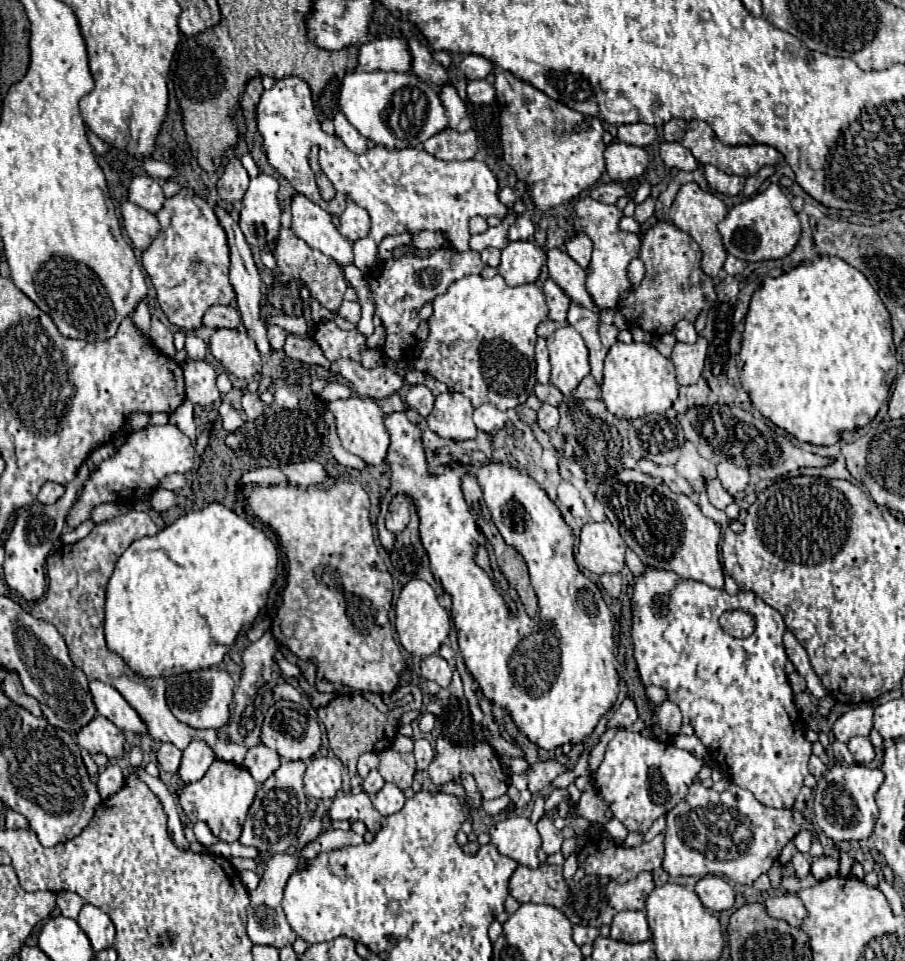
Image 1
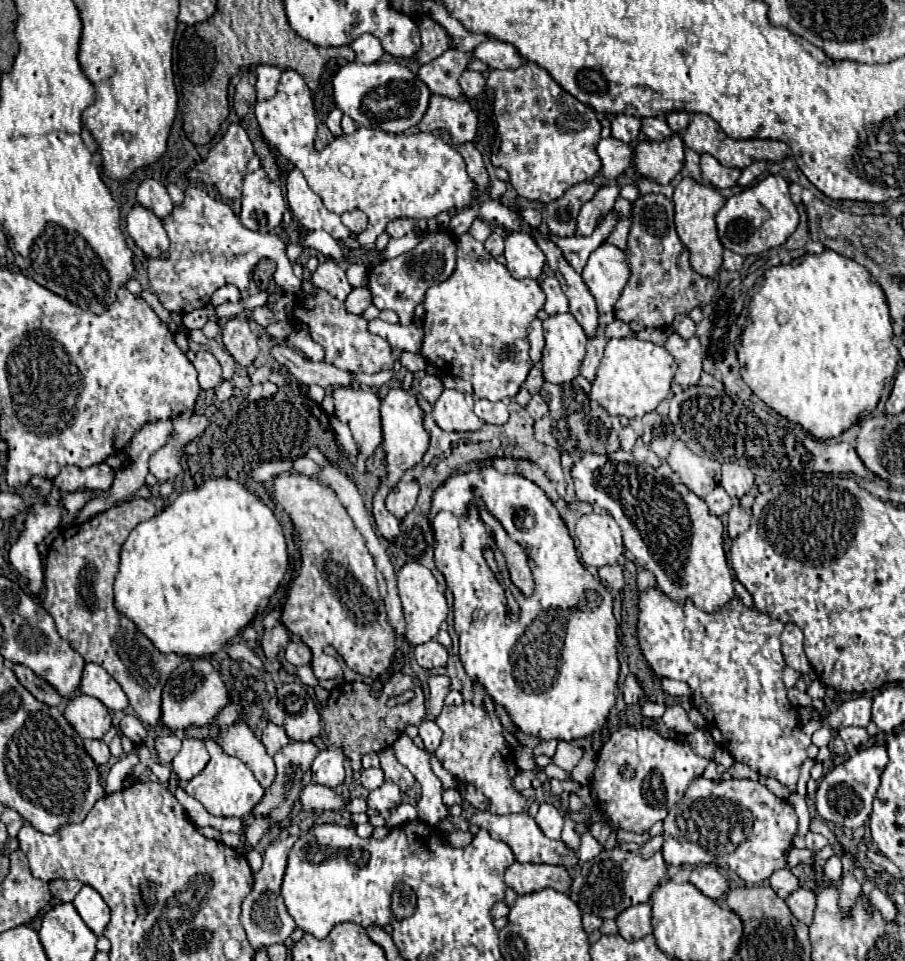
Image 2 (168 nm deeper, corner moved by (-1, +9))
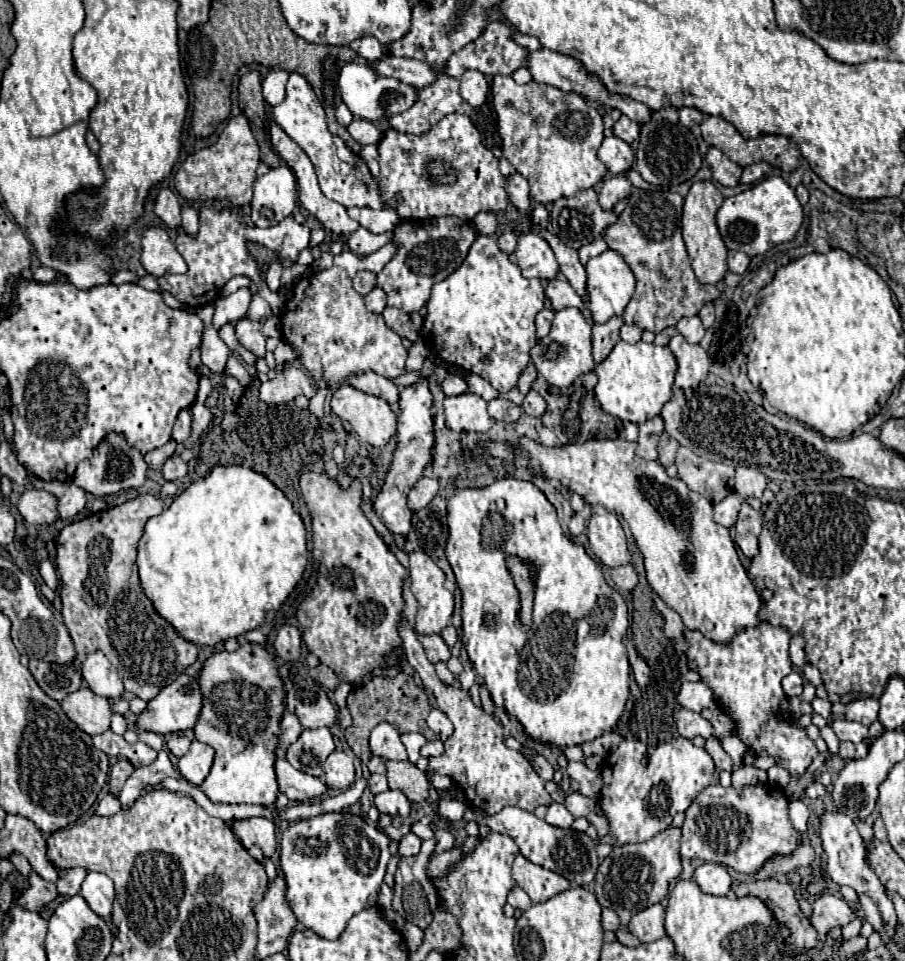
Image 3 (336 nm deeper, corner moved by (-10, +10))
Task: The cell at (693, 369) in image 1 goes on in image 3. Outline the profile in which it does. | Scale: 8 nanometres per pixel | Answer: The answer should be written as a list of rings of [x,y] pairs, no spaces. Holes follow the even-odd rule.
[[[681,334],[671,338],[671,352],[677,358],[679,370],[675,376],[675,386],[697,388],[709,374],[709,356],[699,344],[689,344]]]

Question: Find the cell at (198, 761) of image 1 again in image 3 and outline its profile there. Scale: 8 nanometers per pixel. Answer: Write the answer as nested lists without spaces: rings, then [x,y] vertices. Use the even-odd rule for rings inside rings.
[[[193,740],[189,752],[183,758],[179,758],[179,772],[187,782],[199,786],[211,770],[213,756],[215,756],[215,750],[209,744]]]

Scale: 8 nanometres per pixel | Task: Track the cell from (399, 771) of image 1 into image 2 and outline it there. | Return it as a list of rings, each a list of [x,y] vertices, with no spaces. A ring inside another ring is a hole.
[[[392,747],[380,751],[378,755],[380,755],[380,763],[382,763],[382,771],[384,771],[386,781],[396,783],[396,785],[400,787],[400,791],[406,793],[406,791],[414,785],[414,781],[416,781],[414,775],[412,775],[404,765],[400,765],[400,763],[396,761]]]

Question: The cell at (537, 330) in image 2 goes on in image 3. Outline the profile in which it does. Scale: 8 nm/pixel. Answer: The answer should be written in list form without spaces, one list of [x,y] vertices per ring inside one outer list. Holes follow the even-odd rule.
[[[543,308],[537,318],[535,318],[535,326],[537,326],[537,338],[545,338],[551,330],[551,320],[553,320],[553,310]]]

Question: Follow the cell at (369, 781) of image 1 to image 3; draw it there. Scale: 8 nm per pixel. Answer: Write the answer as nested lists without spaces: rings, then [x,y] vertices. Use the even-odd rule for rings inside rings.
[[[371,774],[371,776],[369,776],[369,790],[371,790],[373,794],[379,794],[379,792],[389,790],[389,786],[387,786],[387,776],[385,776],[385,774]]]

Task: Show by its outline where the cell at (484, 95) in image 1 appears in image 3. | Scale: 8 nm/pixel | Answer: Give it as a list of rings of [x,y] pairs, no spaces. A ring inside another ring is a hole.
[[[467,70],[461,76],[461,96],[471,104],[471,106],[481,106],[487,100],[487,92],[489,92],[489,84],[485,74],[477,72],[477,70]]]

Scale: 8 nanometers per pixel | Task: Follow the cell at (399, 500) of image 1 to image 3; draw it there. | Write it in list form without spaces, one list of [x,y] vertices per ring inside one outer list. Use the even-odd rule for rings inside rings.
[[[427,476],[419,478],[407,496],[407,506],[413,512],[425,508],[437,496],[437,490],[439,490],[439,482],[435,478],[427,478]]]

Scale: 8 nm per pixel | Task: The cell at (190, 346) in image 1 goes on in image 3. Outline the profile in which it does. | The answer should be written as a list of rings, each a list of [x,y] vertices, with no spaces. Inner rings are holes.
[[[241,288],[233,292],[227,298],[219,298],[215,302],[215,314],[213,314],[213,328],[221,330],[225,324],[235,324],[241,320],[251,304],[251,292],[249,288]]]

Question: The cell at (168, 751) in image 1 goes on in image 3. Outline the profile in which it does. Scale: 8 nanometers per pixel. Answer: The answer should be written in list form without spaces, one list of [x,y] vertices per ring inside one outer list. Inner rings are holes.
[[[173,734],[173,736],[167,740],[169,752],[171,752],[173,756],[177,756],[177,758],[181,758],[181,756],[189,750],[189,744],[191,744],[191,740],[189,740],[185,734]]]

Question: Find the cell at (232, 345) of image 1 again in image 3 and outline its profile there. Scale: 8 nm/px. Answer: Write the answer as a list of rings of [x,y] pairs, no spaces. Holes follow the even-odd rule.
[[[241,318],[235,324],[235,336],[241,346],[245,346],[255,356],[265,356],[265,336],[261,334],[259,322],[253,322],[249,318]]]

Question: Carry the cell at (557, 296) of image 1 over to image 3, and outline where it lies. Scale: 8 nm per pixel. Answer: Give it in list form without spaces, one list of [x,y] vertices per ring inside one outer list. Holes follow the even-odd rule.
[[[565,278],[549,280],[549,284],[545,288],[545,296],[551,300],[553,310],[563,310],[563,308],[569,308],[569,306],[575,306],[579,310],[585,308],[583,300],[579,298],[579,294],[571,288],[571,284]]]

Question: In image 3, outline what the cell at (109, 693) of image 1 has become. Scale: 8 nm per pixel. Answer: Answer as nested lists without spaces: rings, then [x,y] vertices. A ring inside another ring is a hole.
[[[103,652],[89,654],[81,670],[83,670],[83,680],[95,694],[105,696],[109,700],[119,700],[125,694],[125,688],[117,676],[117,670],[109,664]]]

